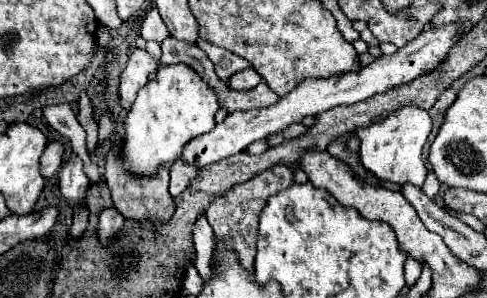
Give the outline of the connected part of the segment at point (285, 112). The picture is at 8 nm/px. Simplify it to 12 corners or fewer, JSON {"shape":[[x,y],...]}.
{"shape":[[460,23],[424,29],[356,73],[306,79],[276,105],[234,111],[182,151],[198,169],[338,105],[434,71]]}

